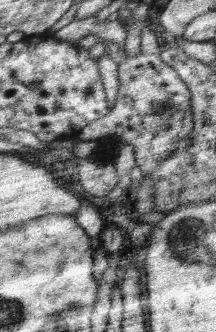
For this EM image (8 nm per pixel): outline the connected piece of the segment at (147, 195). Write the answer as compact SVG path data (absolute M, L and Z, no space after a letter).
M162 52L158 54L138 54L134 58L128 57L124 63L119 66L119 77L121 80L121 88L117 100L117 105L109 113L108 116L101 120L90 124L88 128L82 130L80 139L84 141L100 141L107 136L123 136L123 139L138 149L137 161L139 167L144 173L140 188L137 192L136 208L144 221L145 213L150 211L158 211L157 191L158 186L152 180L152 174L157 172L162 163L172 157L174 152L181 145L181 141L189 137L195 128L195 109L193 108L193 91L190 86L182 79L181 73L171 65L168 65L162 58Z

